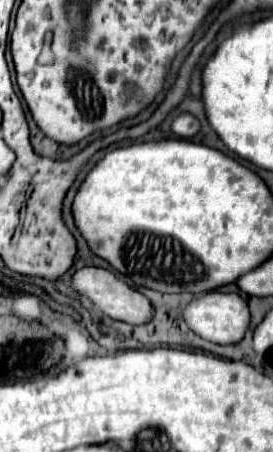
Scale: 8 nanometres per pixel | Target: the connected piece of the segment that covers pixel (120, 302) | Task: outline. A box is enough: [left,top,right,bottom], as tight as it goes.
[71,267,153,325]

